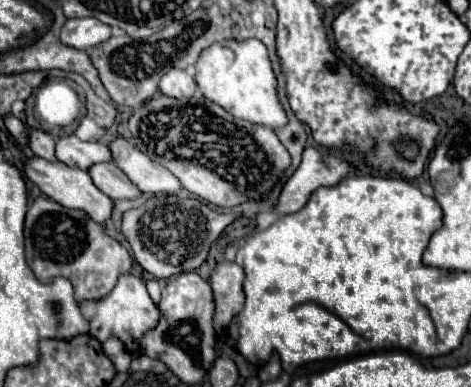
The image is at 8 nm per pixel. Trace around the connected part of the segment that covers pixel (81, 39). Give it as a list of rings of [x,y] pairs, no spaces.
[[[93,17],[67,19],[67,23],[61,27],[63,45],[69,45],[79,51],[95,47],[95,45],[107,41],[109,37],[111,37],[111,27]]]

